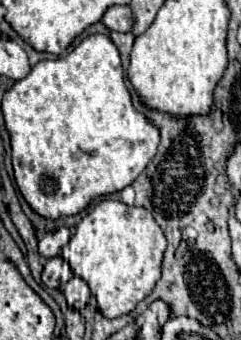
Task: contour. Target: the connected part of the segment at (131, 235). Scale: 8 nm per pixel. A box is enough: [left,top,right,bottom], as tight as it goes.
[61,199,167,319]

